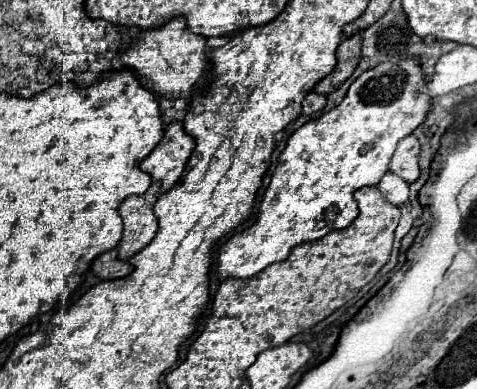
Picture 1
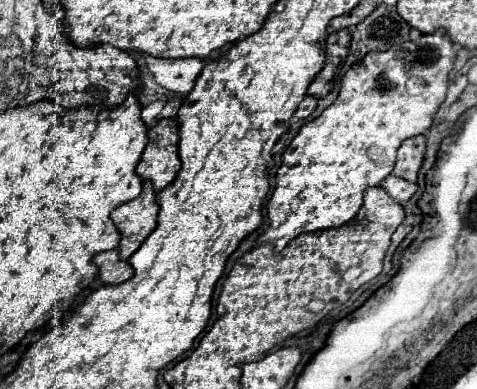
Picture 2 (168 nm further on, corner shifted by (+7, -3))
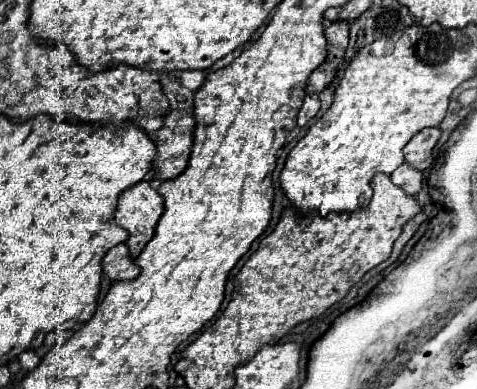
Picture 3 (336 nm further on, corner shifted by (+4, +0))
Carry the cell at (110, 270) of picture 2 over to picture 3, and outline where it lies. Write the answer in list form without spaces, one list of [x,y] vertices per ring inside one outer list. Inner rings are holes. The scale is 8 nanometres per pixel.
[[[119,244],[111,248],[103,258],[103,272],[111,280],[133,280],[139,276],[141,268],[135,264],[135,260],[129,254],[129,248],[125,244]]]

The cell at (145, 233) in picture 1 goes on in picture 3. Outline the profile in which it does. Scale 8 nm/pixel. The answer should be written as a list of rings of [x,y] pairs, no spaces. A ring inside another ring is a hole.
[[[141,180],[121,192],[115,208],[115,222],[129,232],[127,248],[133,258],[137,258],[155,236],[155,226],[161,214],[163,196],[155,190],[155,186],[151,186],[151,182]]]

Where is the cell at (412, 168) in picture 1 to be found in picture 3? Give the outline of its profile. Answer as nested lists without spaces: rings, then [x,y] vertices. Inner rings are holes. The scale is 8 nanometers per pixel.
[[[423,128],[405,146],[405,162],[417,170],[425,170],[433,162],[433,148],[441,136],[439,128]]]

